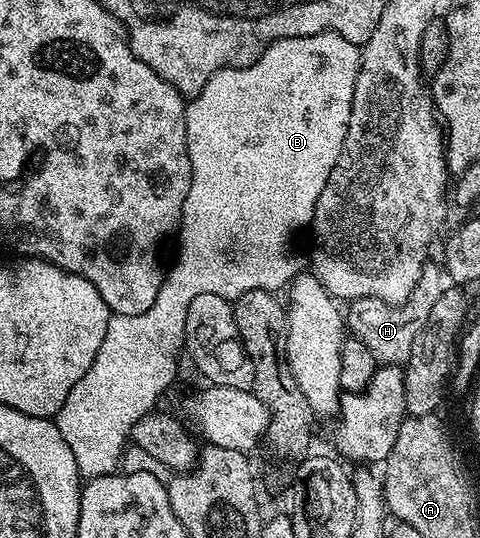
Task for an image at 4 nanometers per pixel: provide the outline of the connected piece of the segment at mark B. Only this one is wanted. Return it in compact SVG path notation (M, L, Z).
M324 31L318 35L307 37L291 37L290 39L277 39L269 44L250 67L224 67L219 69L203 85L203 89L197 95L188 100L185 108L185 128L187 129L187 153L191 157L191 189L187 189L187 201L183 201L183 213L181 214L181 229L177 247L177 264L164 272L159 297L155 297L155 305L147 309L142 315L115 315L110 314L107 321L107 334L103 337L103 345L99 345L99 353L95 353L95 361L91 361L91 369L79 377L79 385L67 393L67 401L63 401L63 409L55 416L55 422L59 433L63 433L63 441L71 445L71 453L75 453L75 465L81 470L85 479L94 479L104 475L114 474L117 467L122 463L123 473L137 473L143 471L158 477L161 482L167 483L172 479L173 473L169 467L144 452L138 446L128 444L133 434L134 425L142 417L154 410L157 398L168 389L177 375L177 354L182 354L185 345L185 322L187 321L187 308L191 301L199 297L199 293L219 293L226 299L233 301L245 291L271 291L274 293L288 288L294 277L299 273L297 259L293 256L293 238L301 230L308 228L313 221L313 210L319 201L319 193L323 193L323 185L327 185L327 177L335 169L335 165L341 159L341 152L345 149L345 138L351 121L351 105L355 91L355 77L361 68L361 51L358 44L347 41L347 37L339 37L333 31Z

